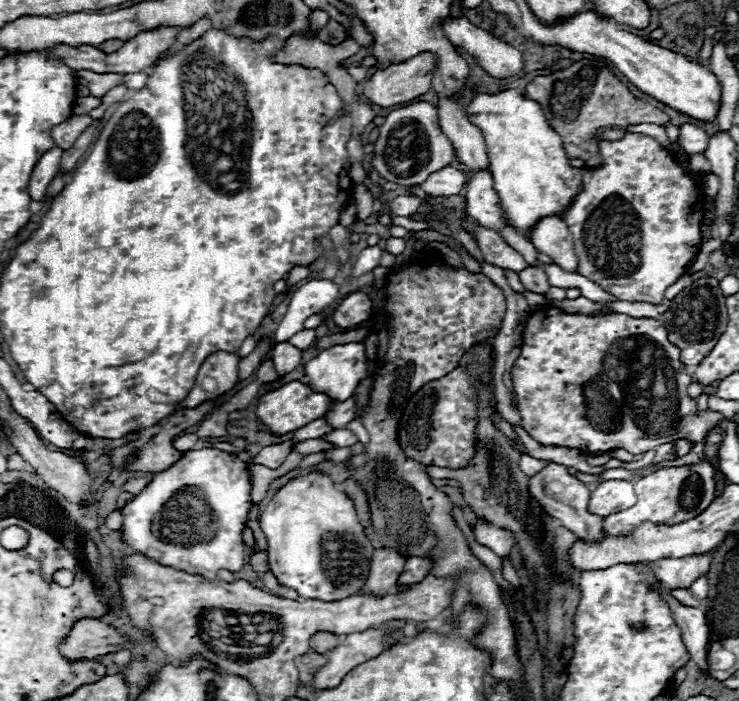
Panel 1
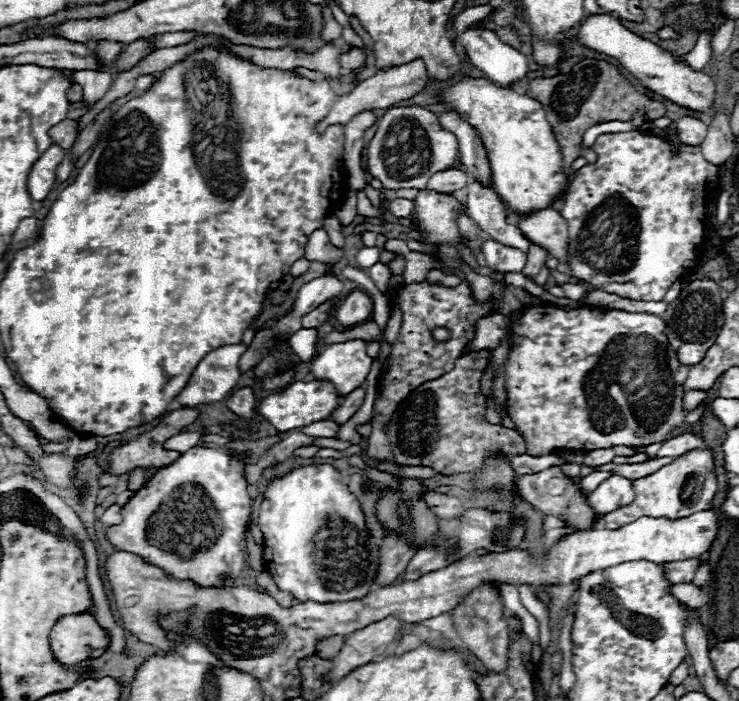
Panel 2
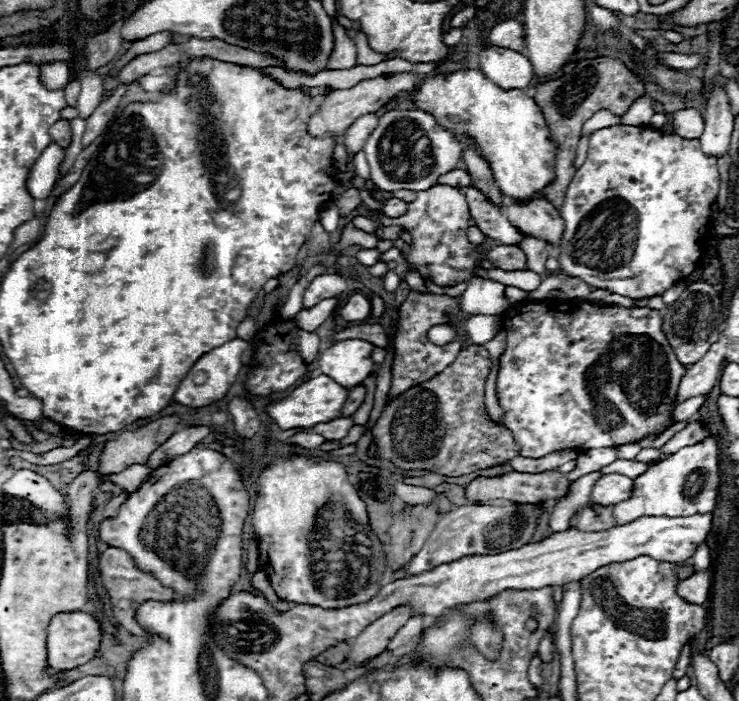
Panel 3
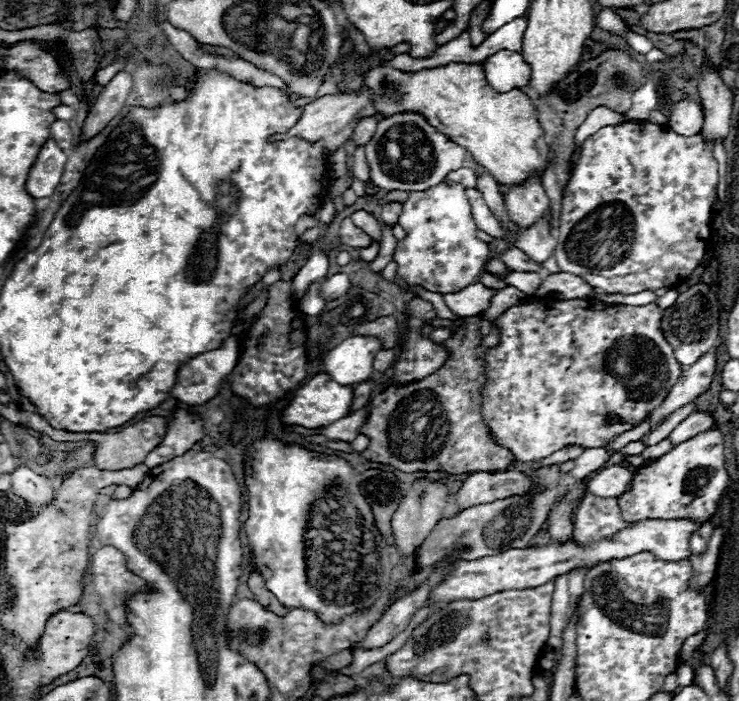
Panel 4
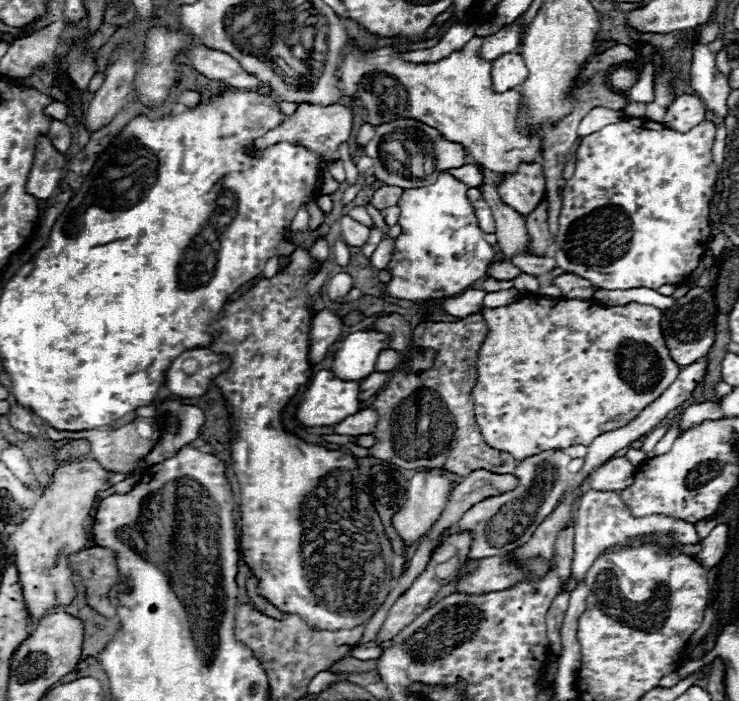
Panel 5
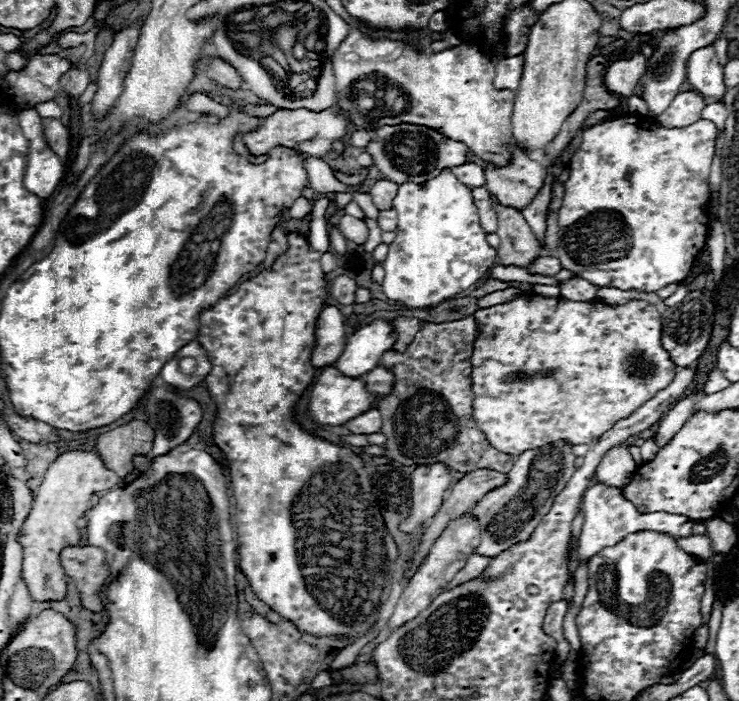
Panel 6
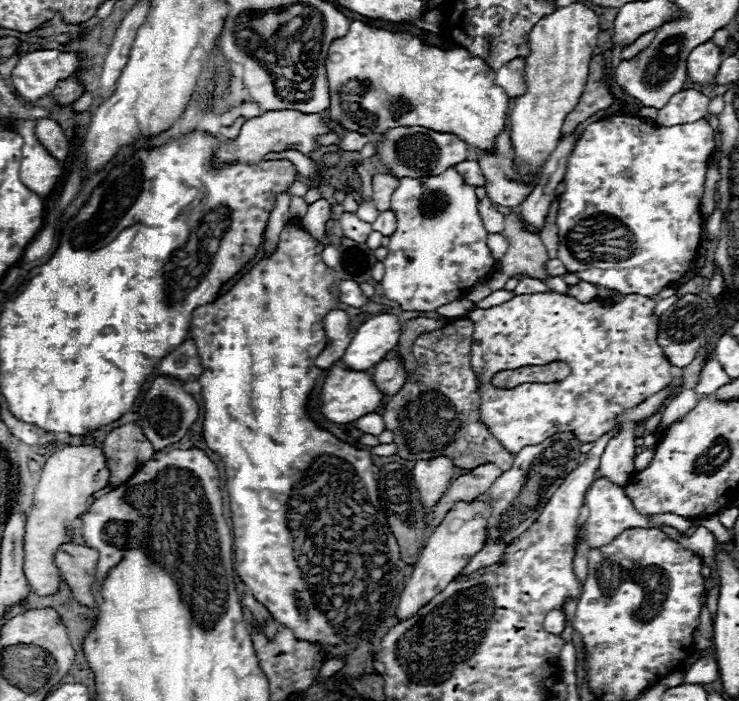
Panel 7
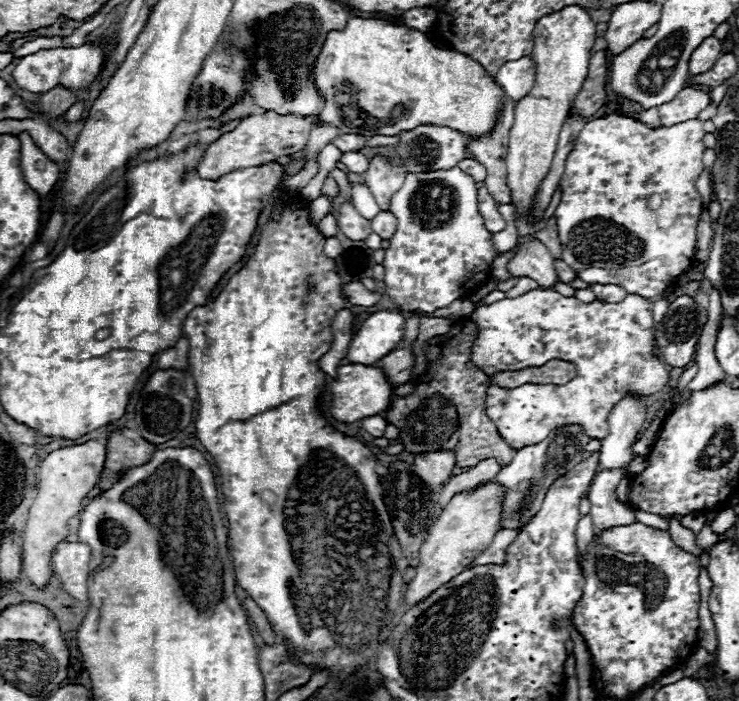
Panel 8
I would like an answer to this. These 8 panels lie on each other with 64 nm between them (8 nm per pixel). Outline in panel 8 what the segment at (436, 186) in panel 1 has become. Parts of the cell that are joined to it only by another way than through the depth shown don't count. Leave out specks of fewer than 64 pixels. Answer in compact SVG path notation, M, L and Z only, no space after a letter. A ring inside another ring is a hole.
M474 158L462 160L462 164L458 164L458 168L464 170L466 174L470 174L476 182L484 182L484 178L486 178L486 168L478 160L474 160Z

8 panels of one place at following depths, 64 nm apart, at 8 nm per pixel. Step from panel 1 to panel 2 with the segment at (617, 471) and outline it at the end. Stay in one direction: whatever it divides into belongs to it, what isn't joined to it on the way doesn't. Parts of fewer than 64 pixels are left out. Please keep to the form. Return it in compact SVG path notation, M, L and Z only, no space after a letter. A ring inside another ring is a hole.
M592 472L592 474L588 474L588 476L584 476L580 482L578 482L578 490L584 494L584 496L590 496L590 492L606 478L606 476L610 476L612 472Z

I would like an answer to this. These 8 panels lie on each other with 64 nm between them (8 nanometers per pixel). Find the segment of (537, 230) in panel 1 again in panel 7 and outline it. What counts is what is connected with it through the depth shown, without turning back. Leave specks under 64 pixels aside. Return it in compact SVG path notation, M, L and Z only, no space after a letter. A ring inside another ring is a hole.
M510 124L494 142L494 152L478 152L478 164L486 176L486 192L494 204L500 206L518 206L530 194L534 186L518 184L512 170L512 142L510 142Z

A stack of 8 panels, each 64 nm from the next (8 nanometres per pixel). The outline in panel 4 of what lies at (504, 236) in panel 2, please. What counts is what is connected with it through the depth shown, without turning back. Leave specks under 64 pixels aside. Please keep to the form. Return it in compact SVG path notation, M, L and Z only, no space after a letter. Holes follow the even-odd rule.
M468 188L468 190L466 190L466 196L468 196L468 200L470 200L472 216L474 216L476 226L478 226L482 232L490 234L492 238L500 238L504 232L502 232L498 220L494 218L494 214L490 212L490 208L484 204L482 194L480 194L476 188Z

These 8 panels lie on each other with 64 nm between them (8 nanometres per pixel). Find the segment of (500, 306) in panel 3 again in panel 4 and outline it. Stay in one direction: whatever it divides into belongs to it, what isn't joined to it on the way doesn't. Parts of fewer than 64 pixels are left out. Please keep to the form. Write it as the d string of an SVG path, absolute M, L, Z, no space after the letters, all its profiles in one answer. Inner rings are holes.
M478 282L478 284L470 284L456 294L444 294L443 299L454 316L466 318L466 316L476 316L484 312L494 292L496 290L490 290Z

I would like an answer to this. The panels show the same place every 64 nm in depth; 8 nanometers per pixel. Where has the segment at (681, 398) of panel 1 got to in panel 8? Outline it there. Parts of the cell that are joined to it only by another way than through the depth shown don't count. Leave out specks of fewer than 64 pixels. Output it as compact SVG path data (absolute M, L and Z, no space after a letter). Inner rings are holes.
M530 290L516 298L504 298L490 306L480 306L472 312L470 320L480 328L478 338L472 346L472 362L484 370L486 376L494 376L498 372L520 372L526 368L540 368L548 360L568 360L578 366L576 380L568 384L532 384L526 382L518 388L500 388L490 384L486 396L486 414L496 424L500 436L514 448L522 448L526 444L536 444L544 440L554 428L562 424L582 424L590 438L604 438L608 432L608 414L614 404L630 390L636 394L656 394L668 382L668 370L662 360L652 356L652 336L654 336L654 320L652 320L652 300L646 300L636 294L628 294L622 302L592 302L584 304L578 298L566 298L554 290Z

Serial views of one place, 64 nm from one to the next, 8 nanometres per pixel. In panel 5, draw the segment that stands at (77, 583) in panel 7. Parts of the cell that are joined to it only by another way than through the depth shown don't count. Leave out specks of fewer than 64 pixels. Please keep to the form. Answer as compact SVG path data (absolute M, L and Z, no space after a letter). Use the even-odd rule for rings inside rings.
M92 546L84 548L76 554L68 556L68 566L74 570L74 574L80 576L84 592L86 592L86 604L100 612L106 618L114 616L114 606L110 604L110 588L124 578L118 576L114 554L108 548Z

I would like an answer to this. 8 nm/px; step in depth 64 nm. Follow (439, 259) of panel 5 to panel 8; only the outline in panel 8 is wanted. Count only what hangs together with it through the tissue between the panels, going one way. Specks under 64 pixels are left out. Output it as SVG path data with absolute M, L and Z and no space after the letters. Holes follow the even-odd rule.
M456 166L450 170L408 174L404 186L392 196L390 212L398 220L398 232L390 238L382 266L386 268L386 294L400 310L432 314L436 308L458 300L458 288L474 278L474 274L490 274L498 252L492 232L486 230L478 212L476 190L474 178ZM442 188L452 190L450 208L438 206Z

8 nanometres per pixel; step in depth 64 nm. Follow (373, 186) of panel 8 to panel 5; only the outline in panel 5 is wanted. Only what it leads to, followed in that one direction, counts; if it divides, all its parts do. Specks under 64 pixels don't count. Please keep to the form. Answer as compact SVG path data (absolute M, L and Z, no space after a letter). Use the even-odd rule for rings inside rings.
M380 186L374 190L374 198L372 198L372 204L376 208L388 208L388 206L394 206L402 196L402 188L398 186Z

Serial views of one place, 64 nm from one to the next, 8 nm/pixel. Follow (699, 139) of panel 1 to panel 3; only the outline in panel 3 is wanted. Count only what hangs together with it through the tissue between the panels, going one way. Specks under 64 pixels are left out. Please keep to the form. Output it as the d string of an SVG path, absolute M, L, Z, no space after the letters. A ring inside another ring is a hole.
M684 108L672 114L672 128L682 138L700 138L704 130L704 118L694 108Z

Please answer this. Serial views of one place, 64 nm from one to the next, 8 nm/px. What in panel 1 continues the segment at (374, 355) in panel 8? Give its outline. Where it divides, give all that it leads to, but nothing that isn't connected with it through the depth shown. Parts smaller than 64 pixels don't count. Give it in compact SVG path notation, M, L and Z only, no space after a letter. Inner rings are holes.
M350 342L350 344L336 344L328 350L322 350L316 358L312 358L306 364L306 376L310 378L310 384L318 390L318 392L326 392L330 398L342 402L348 400L354 390L358 388L358 384L368 378L370 368L368 368L368 358L364 352L364 344L362 342Z

